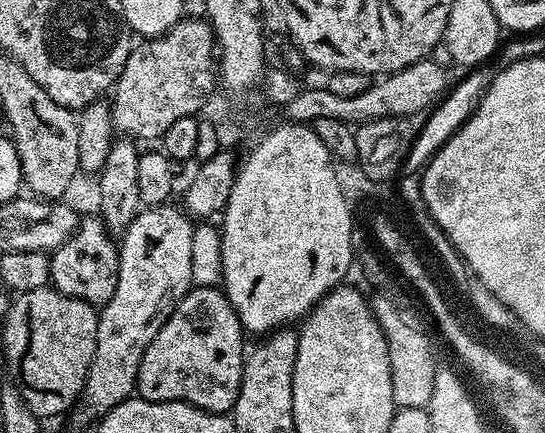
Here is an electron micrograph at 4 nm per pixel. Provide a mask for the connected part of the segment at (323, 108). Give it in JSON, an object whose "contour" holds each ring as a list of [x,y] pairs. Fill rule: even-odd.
{"contour":[[[432,58],[419,60],[402,71],[389,73],[373,81],[356,96],[343,98],[336,96],[326,86],[301,89],[296,98],[283,105],[283,116],[289,123],[312,123],[316,118],[336,118],[349,124],[366,123],[367,120],[378,120],[380,117],[409,118],[418,111],[433,105],[432,100],[446,86],[445,70]]]}

